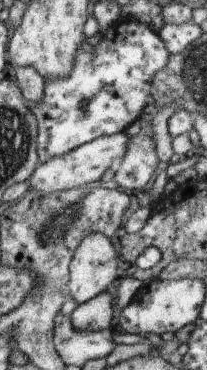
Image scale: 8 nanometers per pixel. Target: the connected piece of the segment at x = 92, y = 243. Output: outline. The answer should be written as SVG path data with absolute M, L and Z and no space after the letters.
M99 232L85 235L73 250L68 265L66 298L73 298L79 305L107 289L107 285L116 279L115 259L113 245L106 235Z

